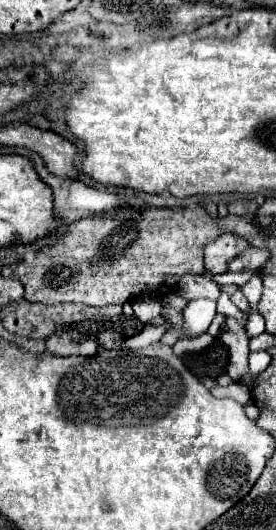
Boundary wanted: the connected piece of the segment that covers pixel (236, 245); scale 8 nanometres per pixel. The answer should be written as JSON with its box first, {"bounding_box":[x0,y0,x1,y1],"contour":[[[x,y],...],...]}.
{"bounding_box":[205,234,249,274],"contour":[[[223,234],[209,246],[205,246],[205,268],[211,274],[225,272],[225,266],[235,256],[243,254],[249,248],[249,242],[235,234]]]}

